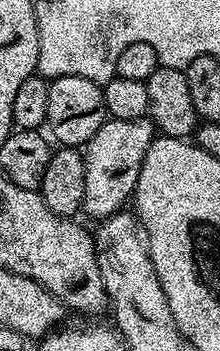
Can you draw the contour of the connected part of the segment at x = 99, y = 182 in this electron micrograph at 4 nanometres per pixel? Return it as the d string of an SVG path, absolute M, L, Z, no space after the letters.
M106 119L81 149L84 178L82 184L81 215L91 216L94 222L107 220L128 200L128 185L138 181L138 171L144 162L144 154L154 140L156 129L149 119Z

